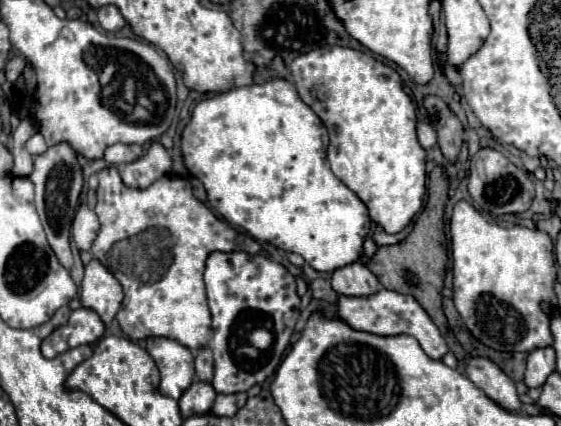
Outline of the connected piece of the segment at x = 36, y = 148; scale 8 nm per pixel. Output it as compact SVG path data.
M37 132L29 142L27 142L27 150L33 154L33 156L39 156L43 152L47 152L47 144L43 140L43 136Z

